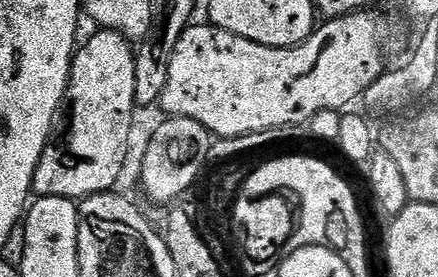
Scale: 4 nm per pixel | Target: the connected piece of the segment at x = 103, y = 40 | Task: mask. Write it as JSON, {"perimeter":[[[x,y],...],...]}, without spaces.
{"perimeter":[[[103,29],[94,30],[88,40],[72,57],[70,81],[66,96],[68,111],[68,128],[60,140],[49,142],[48,148],[38,161],[38,169],[34,173],[32,190],[39,197],[66,197],[73,201],[83,201],[92,195],[102,195],[113,190],[126,161],[127,145],[131,115],[136,109],[134,97],[134,69],[136,68],[136,51],[132,40],[120,31]]]}

